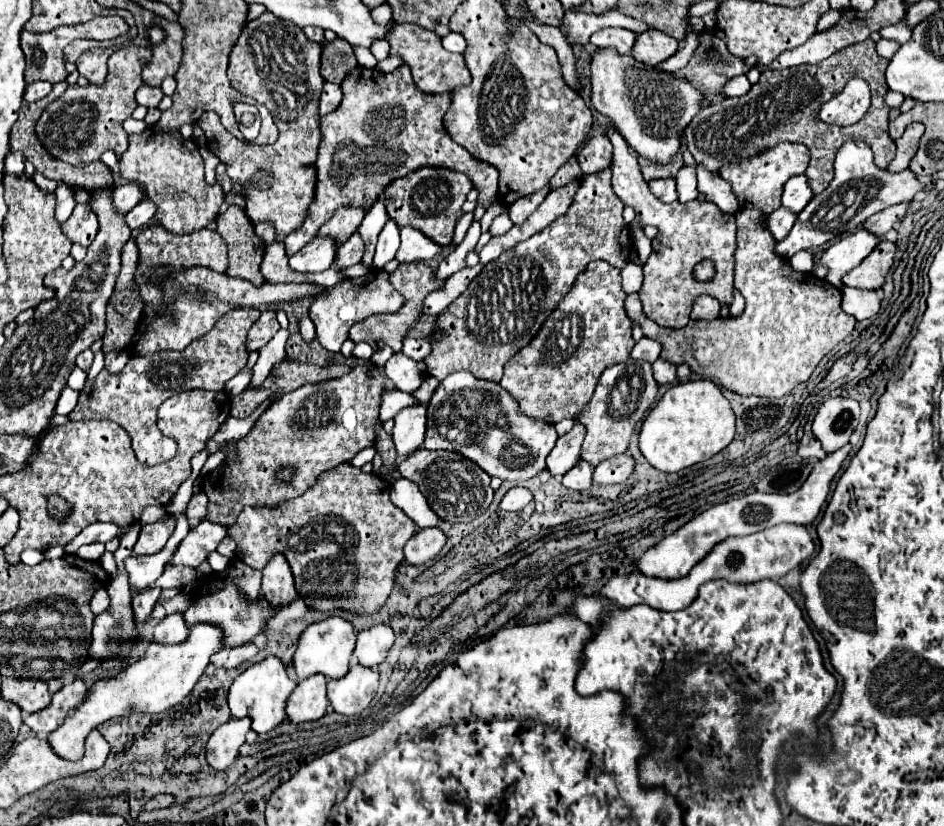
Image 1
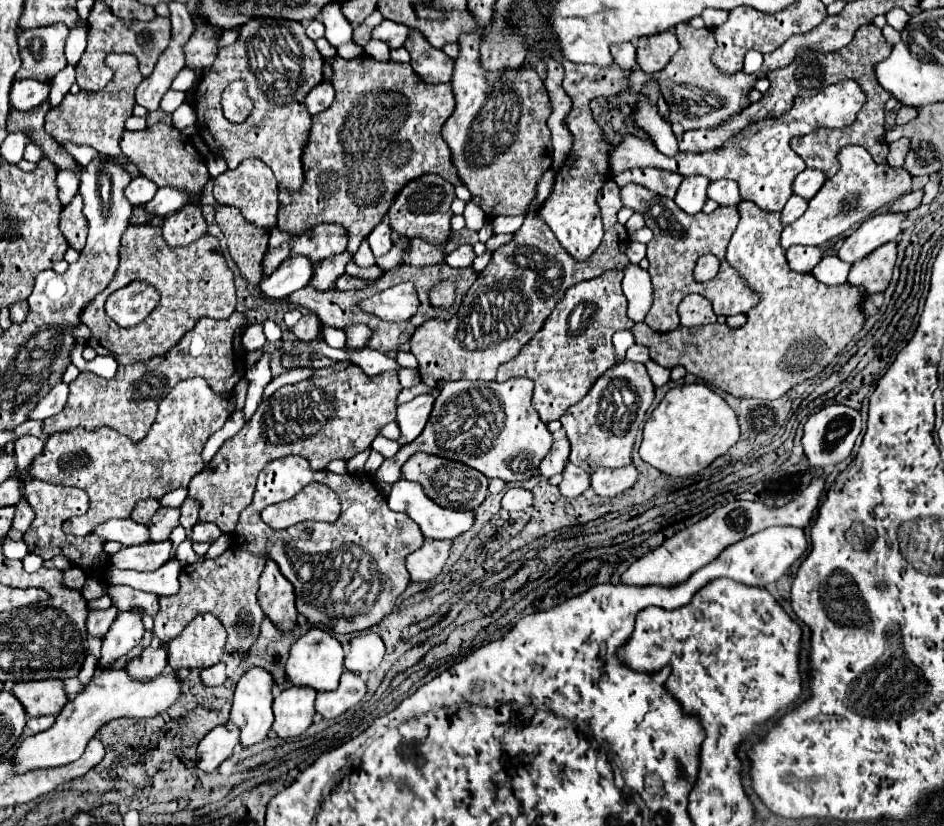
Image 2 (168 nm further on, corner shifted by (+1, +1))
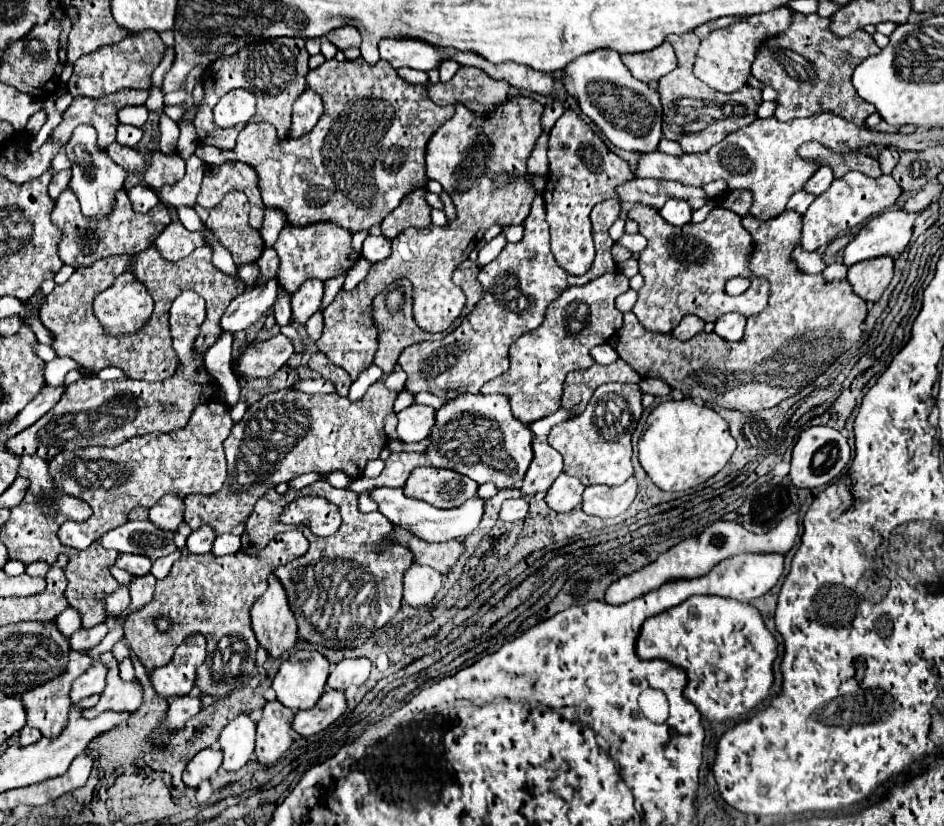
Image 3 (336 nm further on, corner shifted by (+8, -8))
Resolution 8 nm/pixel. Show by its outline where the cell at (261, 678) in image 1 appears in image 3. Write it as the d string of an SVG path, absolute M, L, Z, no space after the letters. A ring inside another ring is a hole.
M242 713L222 729L218 743L224 753L222 767L226 771L238 771L252 759L254 727L256 723L246 713Z

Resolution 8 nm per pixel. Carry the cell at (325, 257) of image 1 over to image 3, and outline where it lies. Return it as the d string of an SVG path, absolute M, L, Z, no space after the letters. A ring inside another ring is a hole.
M276 279L268 281L266 285L246 289L242 295L238 295L226 309L226 313L220 319L222 333L240 333L246 327L254 325L262 315L266 315L276 299Z

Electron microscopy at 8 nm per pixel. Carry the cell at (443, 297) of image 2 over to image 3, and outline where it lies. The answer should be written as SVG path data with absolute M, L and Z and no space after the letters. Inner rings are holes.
M522 95L508 99L504 105L494 109L494 115L486 115L486 117L474 115L472 111L468 111L464 105L458 103L454 117L448 123L444 123L430 137L428 147L426 147L426 175L428 175L428 179L436 179L442 185L442 189L452 197L452 203L456 207L456 219L448 221L444 227L430 225L428 229L416 229L416 227L404 229L392 241L392 255L380 263L374 263L370 267L366 279L356 289L340 291L336 295L336 299L328 305L328 309L324 311L324 331L322 331L322 337L316 341L316 347L318 347L318 351L326 353L332 363L342 367L350 375L352 381L356 381L358 375L372 365L376 349L378 349L378 329L372 321L372 301L378 293L382 293L396 279L402 279L402 277L410 279L414 321L424 331L442 333L460 317L460 313L466 305L466 295L462 293L462 289L458 285L452 283L454 269L464 259L468 259L468 255L474 251L474 247L484 237L484 231L490 225L494 225L494 223L522 225L530 213L530 205L536 195L534 195L534 191L530 191L530 183L526 183L526 179L522 179L522 175L526 175L526 161L528 161L532 147L540 135L542 111L544 111L544 107L540 103L536 103L530 97L522 97ZM502 171L512 173L516 177L514 183L510 187L492 189L492 177Z

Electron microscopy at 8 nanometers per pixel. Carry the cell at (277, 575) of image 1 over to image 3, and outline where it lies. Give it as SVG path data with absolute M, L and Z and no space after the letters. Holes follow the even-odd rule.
M270 575L268 589L252 605L252 629L258 643L270 657L280 657L298 641L298 625L288 607L286 591L276 575Z

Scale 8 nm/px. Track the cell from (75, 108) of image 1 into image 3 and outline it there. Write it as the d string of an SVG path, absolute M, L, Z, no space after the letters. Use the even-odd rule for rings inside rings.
M130 89L130 91L118 91L104 97L76 97L72 105L66 109L62 123L52 131L52 139L58 139L60 143L66 143L70 139L76 125L82 123L94 123L94 129L98 131L98 145L108 147L116 141L116 111L126 105L144 105L148 99L148 91L144 89Z

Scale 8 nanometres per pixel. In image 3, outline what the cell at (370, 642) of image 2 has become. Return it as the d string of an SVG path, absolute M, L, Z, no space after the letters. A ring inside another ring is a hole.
M344 659L340 661L338 665L334 665L326 685L330 689L336 689L336 691L346 691L350 685L364 685L368 675L370 675L370 661L368 659Z

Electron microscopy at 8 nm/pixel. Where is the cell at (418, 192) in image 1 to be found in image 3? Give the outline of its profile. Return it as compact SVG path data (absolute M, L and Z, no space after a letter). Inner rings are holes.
M412 191L402 199L402 203L386 215L382 221L382 235L394 239L406 227L428 227L430 225L430 205L424 201L426 191Z

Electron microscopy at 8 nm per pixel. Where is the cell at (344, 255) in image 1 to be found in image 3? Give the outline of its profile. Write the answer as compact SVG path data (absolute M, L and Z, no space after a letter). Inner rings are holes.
M308 279L294 295L292 295L292 321L298 325L306 325L306 321L320 309L324 283L320 279Z

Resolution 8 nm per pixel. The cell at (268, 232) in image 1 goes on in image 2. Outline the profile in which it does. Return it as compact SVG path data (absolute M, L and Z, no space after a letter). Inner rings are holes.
M245 160L241 166L235 170L227 170L219 174L213 180L213 194L217 204L227 204L227 206L237 206L243 214L243 218L259 228L275 228L277 226L277 210L279 210L279 200L277 200L277 182L269 166L265 166L261 160Z

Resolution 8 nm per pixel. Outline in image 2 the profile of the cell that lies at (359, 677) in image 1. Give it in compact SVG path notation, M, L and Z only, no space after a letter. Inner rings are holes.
M345 670L337 690L317 694L315 710L327 720L337 718L343 712L347 712L351 706L355 706L365 696L365 692L367 692L365 680L359 674Z

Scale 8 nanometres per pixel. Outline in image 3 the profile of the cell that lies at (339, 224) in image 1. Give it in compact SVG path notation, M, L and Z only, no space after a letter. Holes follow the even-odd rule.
M318 221L318 223L310 223L306 227L296 227L290 223L284 225L284 229L280 231L280 237L274 245L274 249L280 257L278 277L282 281L282 287L288 293L294 293L306 279L328 281L328 279L348 273L360 259L360 255L352 249L350 241L352 241L352 233L332 221Z

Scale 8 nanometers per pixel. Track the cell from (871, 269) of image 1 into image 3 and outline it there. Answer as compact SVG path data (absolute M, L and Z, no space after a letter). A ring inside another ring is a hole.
M878 257L854 263L848 269L848 283L852 285L854 293L864 301L878 301L884 289L890 285L894 275L894 259L892 257Z

